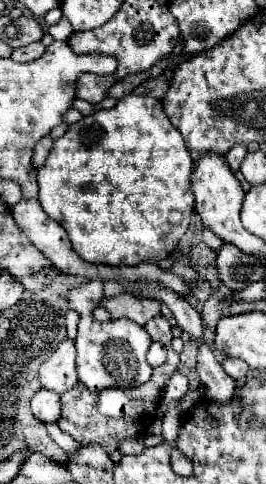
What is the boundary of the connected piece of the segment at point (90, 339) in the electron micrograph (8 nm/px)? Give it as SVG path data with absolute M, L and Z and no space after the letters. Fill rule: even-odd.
M90 280L68 290L70 308L80 312L76 336L78 380L86 384L86 388L94 394L98 394L104 388L138 388L152 374L152 368L146 362L146 352L152 340L142 326L132 324L130 320L110 320L104 324L94 320L92 310L102 300L102 296L104 296L102 280Z

